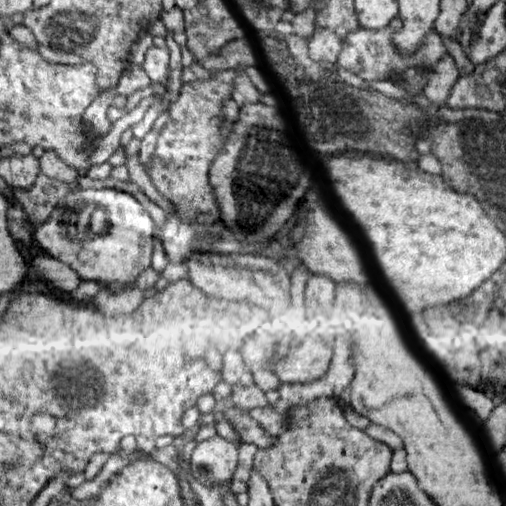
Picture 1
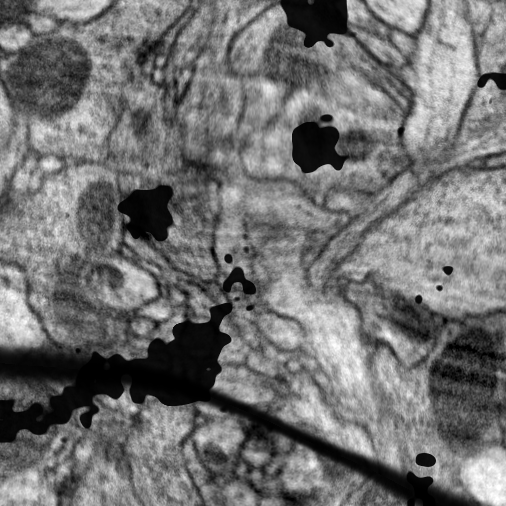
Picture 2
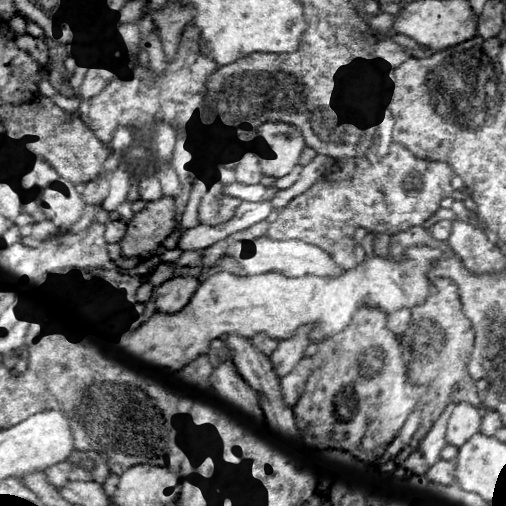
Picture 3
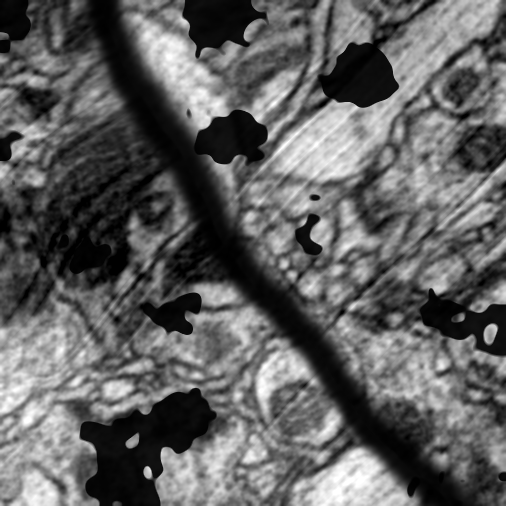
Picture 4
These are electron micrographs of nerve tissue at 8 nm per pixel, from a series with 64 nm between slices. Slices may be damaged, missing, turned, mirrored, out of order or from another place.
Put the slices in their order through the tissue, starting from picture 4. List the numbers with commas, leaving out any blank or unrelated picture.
4, 1, 2, 3

